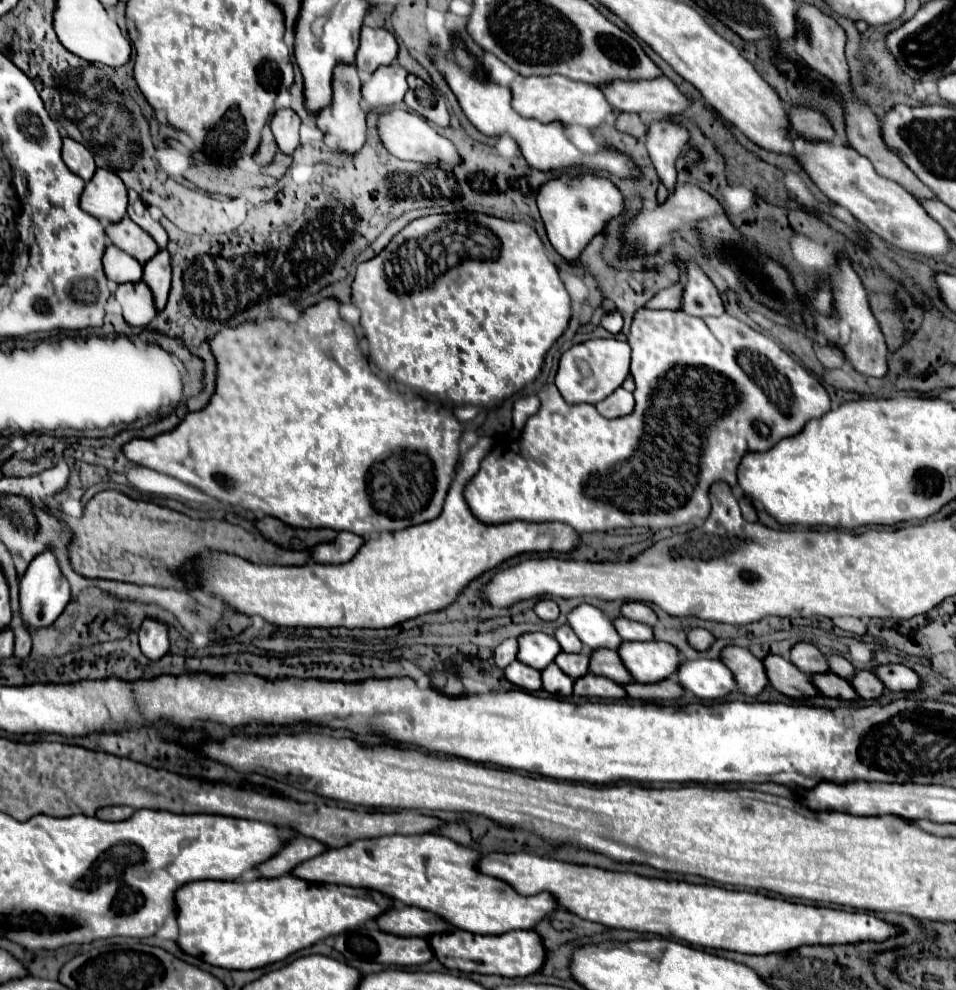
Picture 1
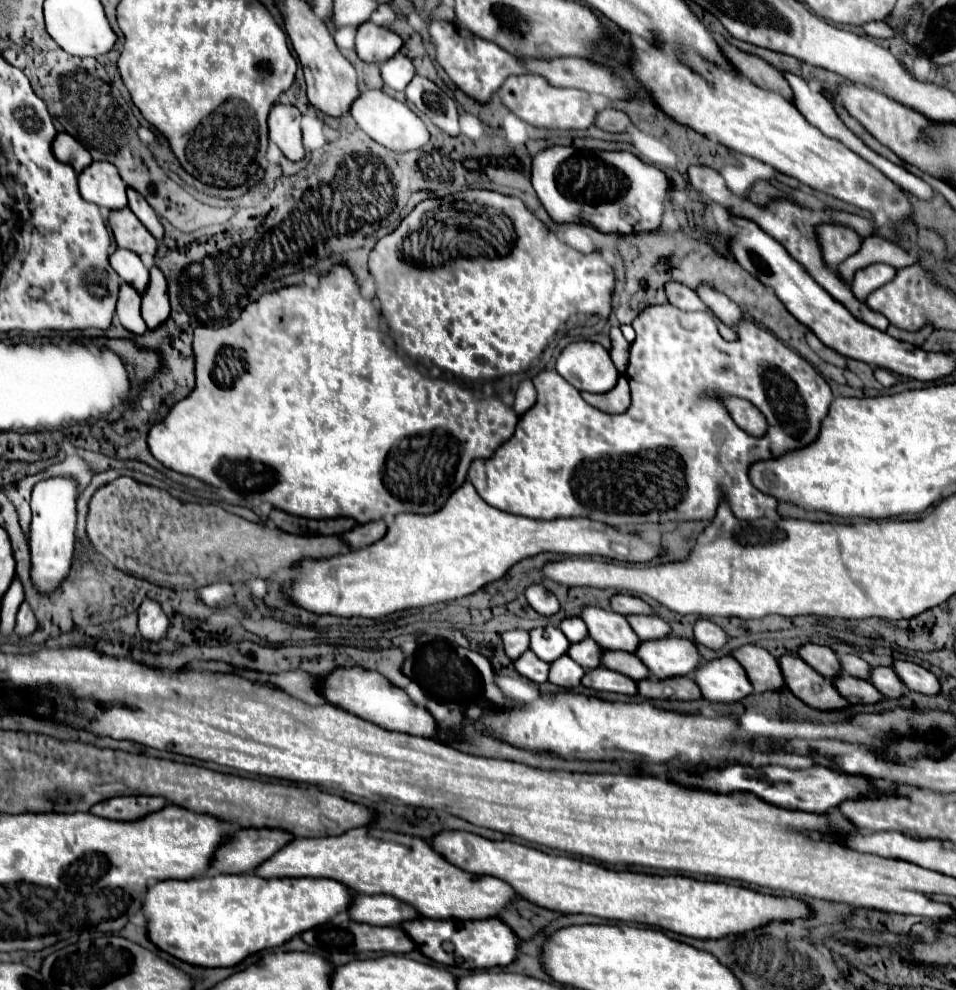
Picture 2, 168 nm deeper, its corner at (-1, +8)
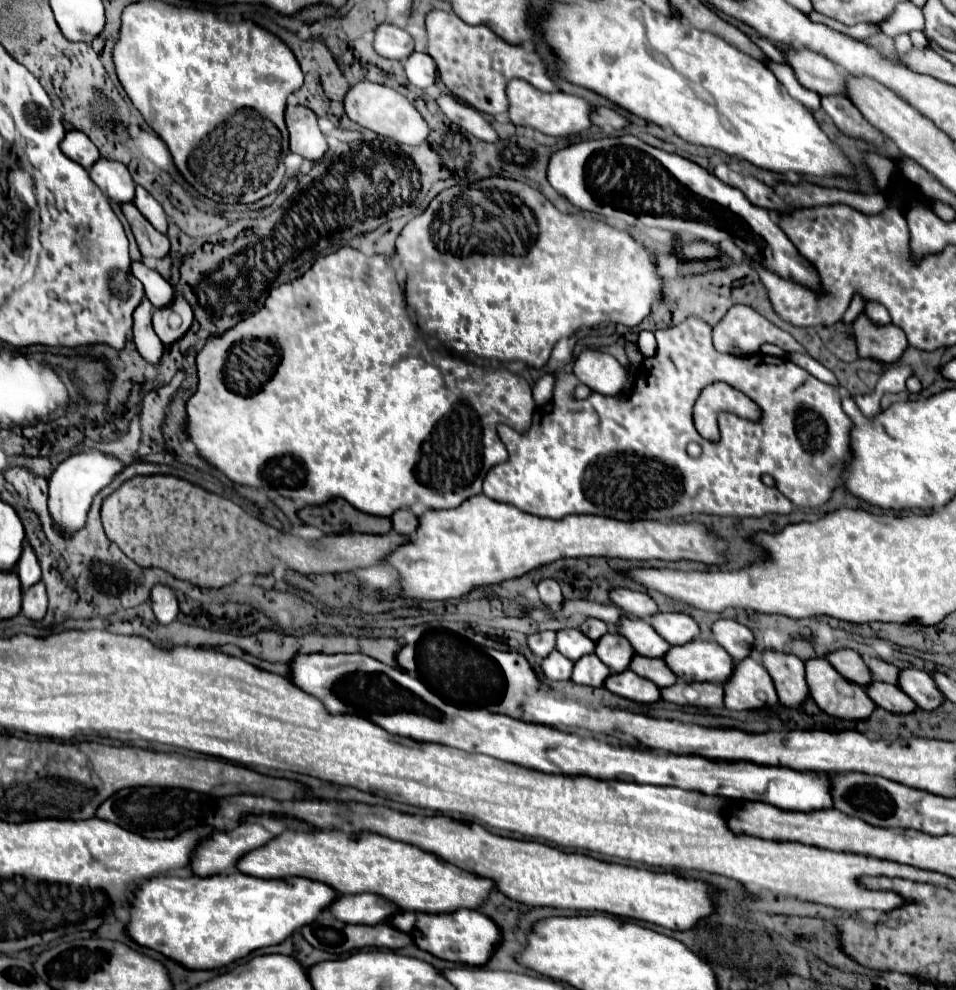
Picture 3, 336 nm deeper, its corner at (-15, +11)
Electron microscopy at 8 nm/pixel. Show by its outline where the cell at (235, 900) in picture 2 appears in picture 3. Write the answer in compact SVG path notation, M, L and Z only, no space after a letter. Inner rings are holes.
M225 872L207 878L153 876L135 892L125 934L139 946L161 952L189 970L227 966L249 952L289 938L303 924L323 912L337 892L307 878L265 880L243 872Z

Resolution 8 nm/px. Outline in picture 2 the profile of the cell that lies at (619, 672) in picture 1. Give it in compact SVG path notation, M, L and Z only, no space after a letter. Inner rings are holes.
M603 651L601 665L631 677L633 681L645 679L649 675L649 669L637 659L637 655L635 653L627 653L627 651Z

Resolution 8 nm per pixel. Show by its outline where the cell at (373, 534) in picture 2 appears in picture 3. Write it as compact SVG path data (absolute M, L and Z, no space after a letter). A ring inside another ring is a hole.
M401 508L397 510L393 516L393 530L403 534L403 536L415 536L415 530L419 526L419 518L409 510L409 508Z

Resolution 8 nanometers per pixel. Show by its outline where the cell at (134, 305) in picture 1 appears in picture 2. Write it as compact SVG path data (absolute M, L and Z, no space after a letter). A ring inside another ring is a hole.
M123 283L119 289L117 317L121 325L135 335L141 335L147 329L145 321L141 319L141 295L137 295L137 291L133 291L133 287L127 283Z

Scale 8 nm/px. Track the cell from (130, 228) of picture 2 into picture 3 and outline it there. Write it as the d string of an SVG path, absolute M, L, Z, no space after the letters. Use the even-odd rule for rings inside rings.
M121 204L123 216L131 224L131 230L135 234L135 240L139 244L139 250L143 256L153 256L153 258L163 258L169 252L169 240L165 234L155 232L151 228L149 220L135 208L135 204Z

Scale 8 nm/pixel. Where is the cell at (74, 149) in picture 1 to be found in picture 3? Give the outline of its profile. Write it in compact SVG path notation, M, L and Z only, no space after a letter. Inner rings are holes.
M71 130L65 134L61 142L61 152L73 162L81 164L85 170L89 170L101 158L97 146L79 130Z

